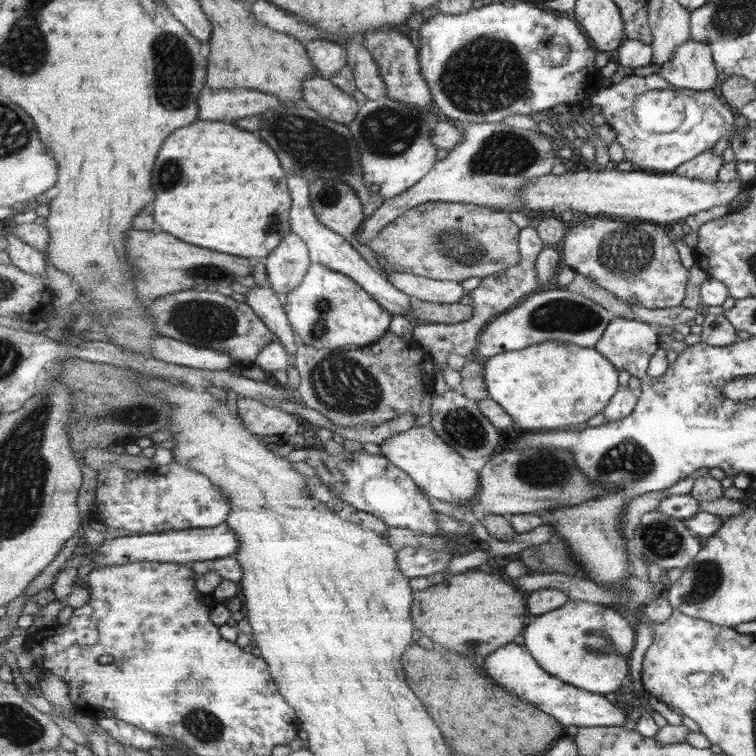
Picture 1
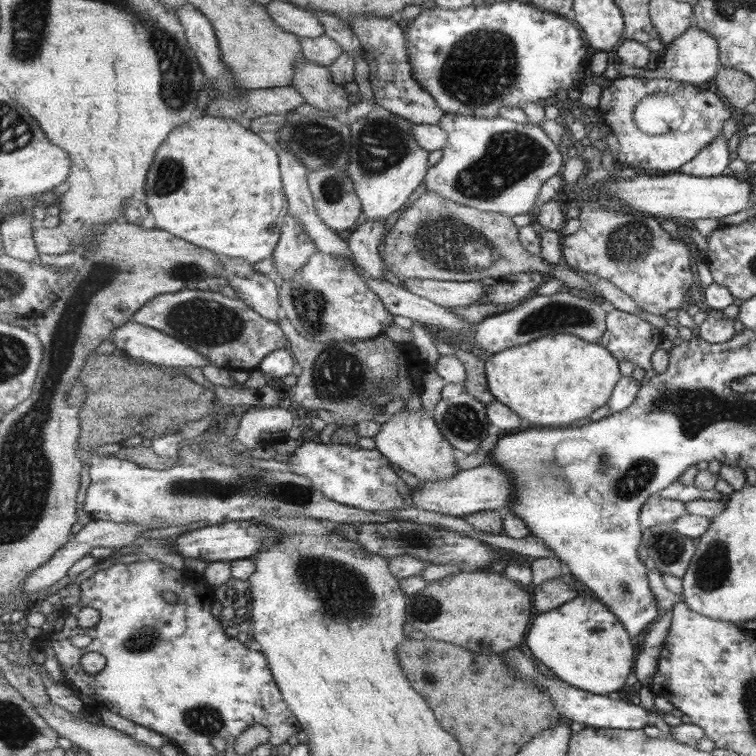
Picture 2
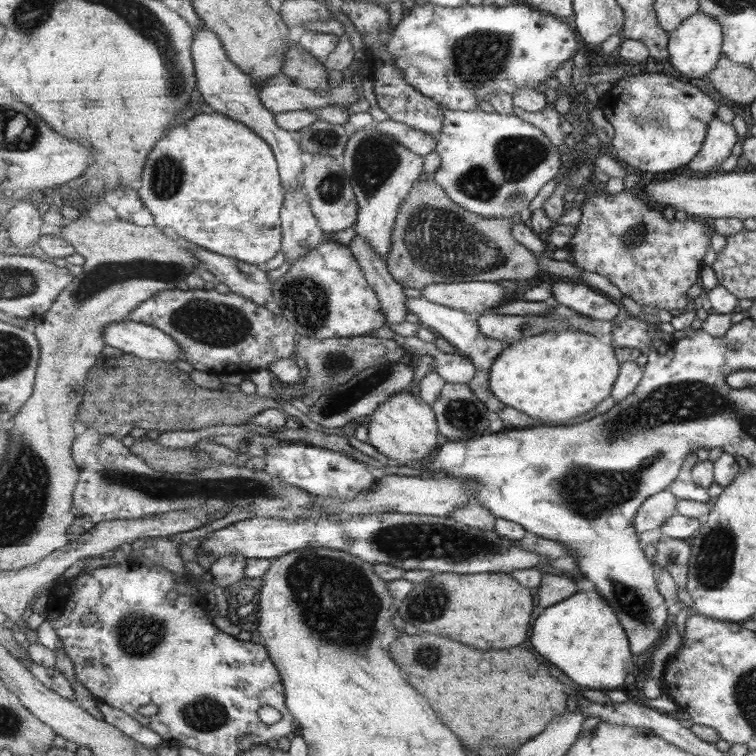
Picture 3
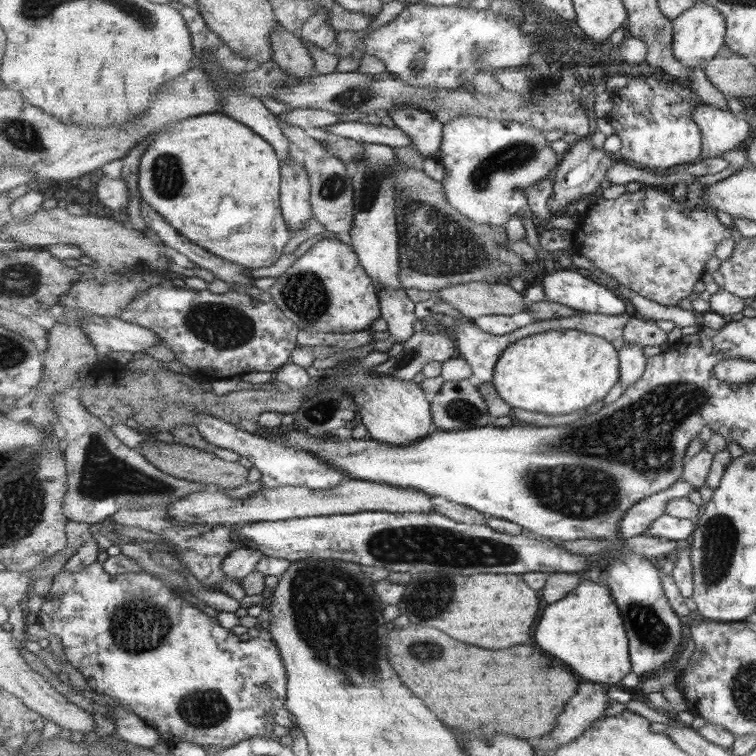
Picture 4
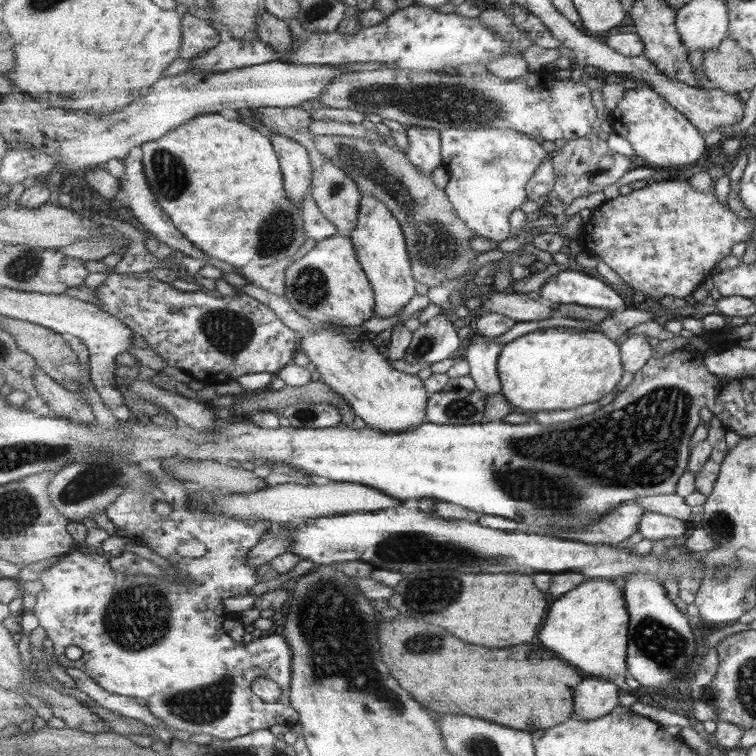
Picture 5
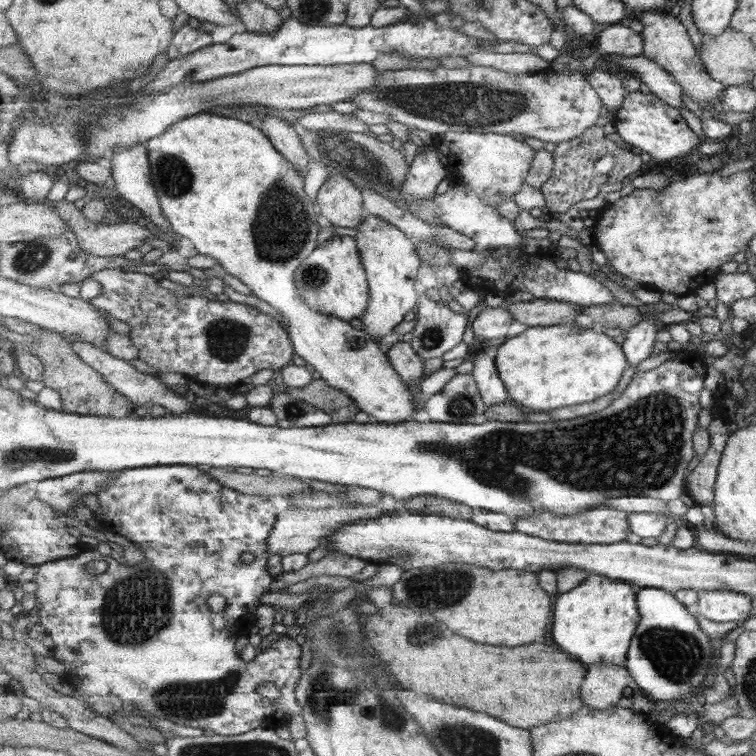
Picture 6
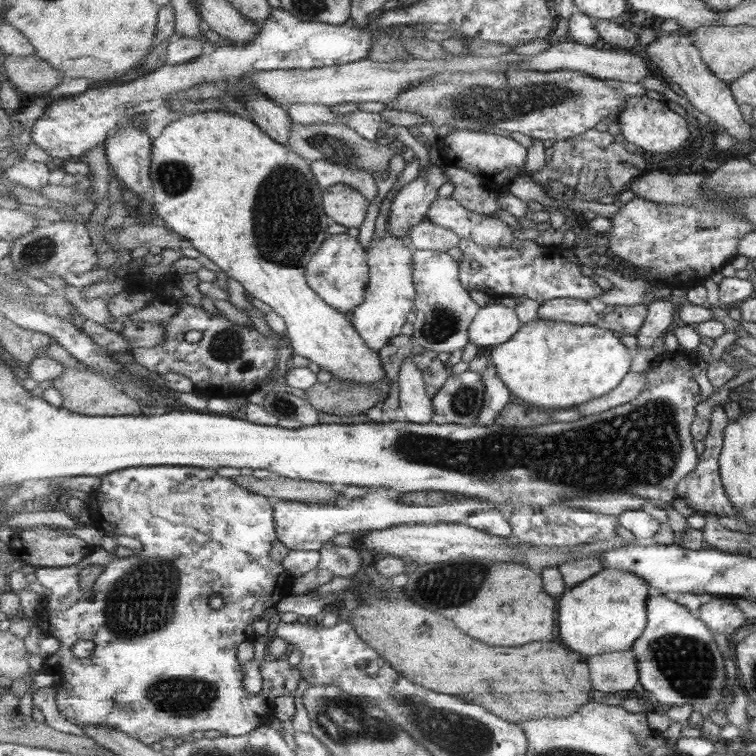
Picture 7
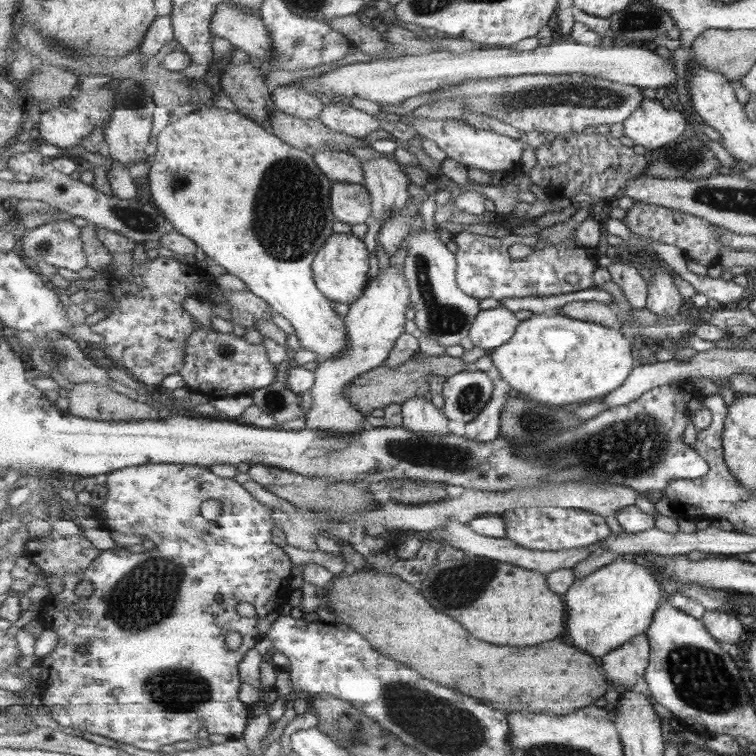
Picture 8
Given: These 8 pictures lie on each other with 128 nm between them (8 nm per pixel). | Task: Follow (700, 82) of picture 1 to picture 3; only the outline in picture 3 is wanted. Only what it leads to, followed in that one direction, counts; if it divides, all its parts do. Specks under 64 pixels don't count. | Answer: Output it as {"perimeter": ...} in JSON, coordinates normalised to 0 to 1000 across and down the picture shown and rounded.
{"perimeter":[[[925,12],[922,20],[906,26],[894,40],[886,44],[888,53],[884,58],[884,66],[888,87],[909,103],[938,101],[940,94],[951,87],[951,81],[956,75],[956,46],[958,38],[951,26],[943,21],[937,21]]]}

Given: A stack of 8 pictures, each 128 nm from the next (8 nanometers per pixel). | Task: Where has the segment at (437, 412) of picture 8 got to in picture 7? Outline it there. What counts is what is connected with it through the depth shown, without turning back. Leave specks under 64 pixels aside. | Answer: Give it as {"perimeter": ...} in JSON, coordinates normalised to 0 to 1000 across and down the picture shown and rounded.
{"perimeter":[[[542,472],[530,487],[525,503],[529,525],[529,541],[534,545],[536,557],[550,561],[573,560],[575,537],[573,526],[563,519],[563,511],[557,489]]]}

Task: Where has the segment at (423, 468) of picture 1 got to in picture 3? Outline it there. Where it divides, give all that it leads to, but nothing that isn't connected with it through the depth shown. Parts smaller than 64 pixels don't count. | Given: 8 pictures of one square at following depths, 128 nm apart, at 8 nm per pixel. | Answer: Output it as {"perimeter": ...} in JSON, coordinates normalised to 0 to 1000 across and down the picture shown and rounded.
{"perimeter":[[[542,516],[525,519],[519,526],[505,532],[497,542],[484,558],[485,586],[499,594],[508,607],[533,616],[550,616],[586,589],[589,579],[579,566],[574,541]]]}

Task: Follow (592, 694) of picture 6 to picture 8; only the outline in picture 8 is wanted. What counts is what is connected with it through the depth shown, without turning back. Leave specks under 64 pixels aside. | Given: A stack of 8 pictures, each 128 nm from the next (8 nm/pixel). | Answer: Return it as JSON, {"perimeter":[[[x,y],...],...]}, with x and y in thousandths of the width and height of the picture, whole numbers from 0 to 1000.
{"perimeter":[[[856,837],[832,847],[821,857],[795,869],[795,885],[800,896],[825,909],[837,909],[852,897],[860,880],[861,852]]]}

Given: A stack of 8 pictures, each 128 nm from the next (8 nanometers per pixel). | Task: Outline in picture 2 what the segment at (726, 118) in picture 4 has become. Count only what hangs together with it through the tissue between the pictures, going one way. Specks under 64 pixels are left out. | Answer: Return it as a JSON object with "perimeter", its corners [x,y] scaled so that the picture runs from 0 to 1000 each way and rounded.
{"perimeter":[[[954,180],[946,184],[937,194],[933,194],[914,216],[901,222],[901,229],[926,234],[950,234],[962,226],[967,214],[964,188]]]}

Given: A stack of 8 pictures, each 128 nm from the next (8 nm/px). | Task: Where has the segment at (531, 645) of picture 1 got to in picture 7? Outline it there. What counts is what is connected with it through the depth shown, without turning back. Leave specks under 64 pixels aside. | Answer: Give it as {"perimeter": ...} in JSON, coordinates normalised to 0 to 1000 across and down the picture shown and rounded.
{"perimeter":[[[800,750],[788,761],[751,778],[739,791],[739,833],[745,849],[774,868],[832,860],[848,844],[857,825],[858,771],[824,753]]]}

